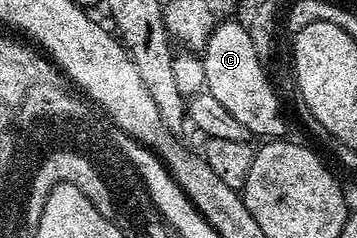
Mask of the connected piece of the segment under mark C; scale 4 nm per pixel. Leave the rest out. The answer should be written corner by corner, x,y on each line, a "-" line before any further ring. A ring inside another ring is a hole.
230,22
219,23
218,28
210,35
210,40
206,42
204,54
201,56
206,78
205,90
216,97
236,117
236,121
240,121
240,125
250,131
251,136
285,136
286,119
278,108
278,95
266,76
264,62
257,56
247,28
242,23

